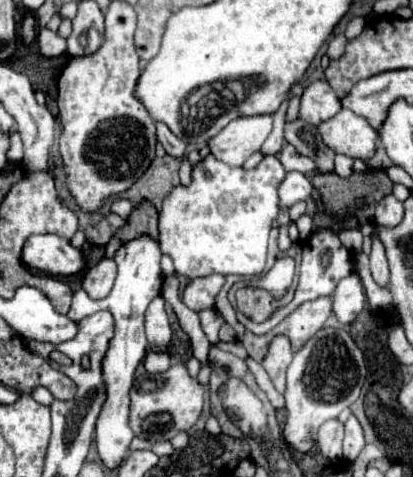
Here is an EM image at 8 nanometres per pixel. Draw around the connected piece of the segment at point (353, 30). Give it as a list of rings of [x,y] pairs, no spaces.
[[[356,17],[356,19],[352,19],[350,23],[348,23],[348,27],[346,27],[346,39],[354,39],[354,37],[358,37],[360,33],[362,33],[362,29],[366,27],[366,21],[362,19],[362,17]]]

